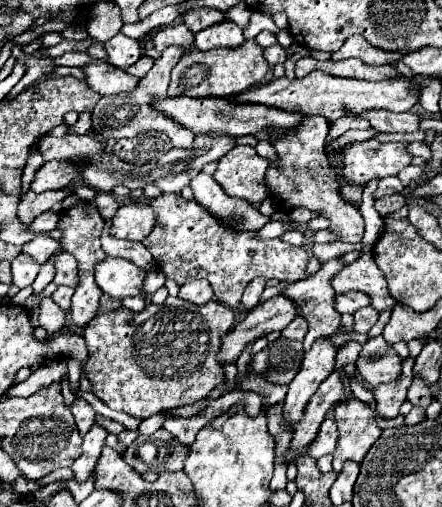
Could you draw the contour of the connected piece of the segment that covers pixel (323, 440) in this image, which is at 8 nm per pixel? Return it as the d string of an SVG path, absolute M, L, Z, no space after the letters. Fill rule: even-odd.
M326 418L322 422L322 426L318 430L318 436L312 442L308 454L318 460L324 454L332 454L334 448L336 448L336 442L338 442L338 428L334 428L334 420L332 418Z

